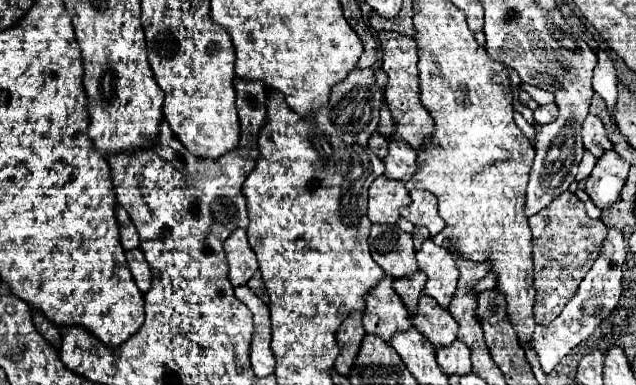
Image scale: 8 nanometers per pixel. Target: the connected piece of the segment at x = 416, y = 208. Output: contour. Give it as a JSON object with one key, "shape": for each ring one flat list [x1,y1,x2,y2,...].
{"shape":[[411,190,409,196,413,202,411,206,401,208,401,216,413,222,415,226,425,226,431,236,439,234,445,228,445,222,437,212,437,198,425,190]]}

